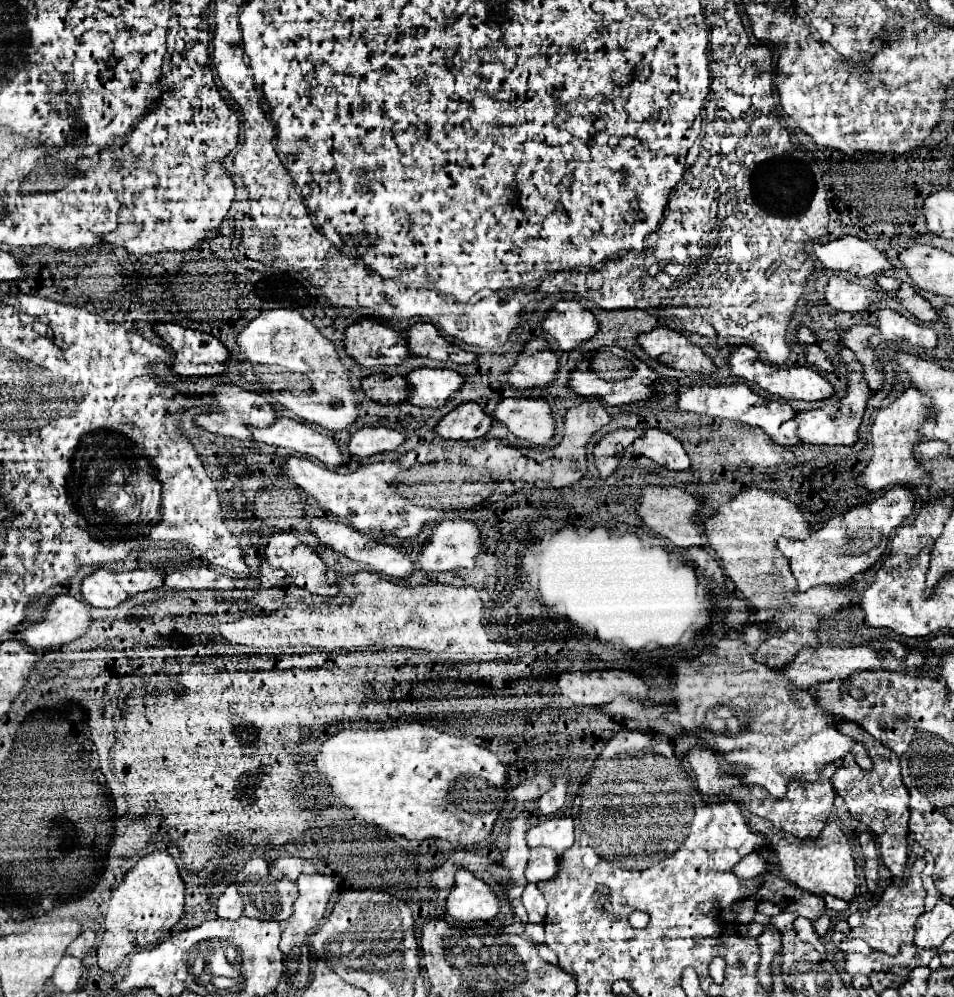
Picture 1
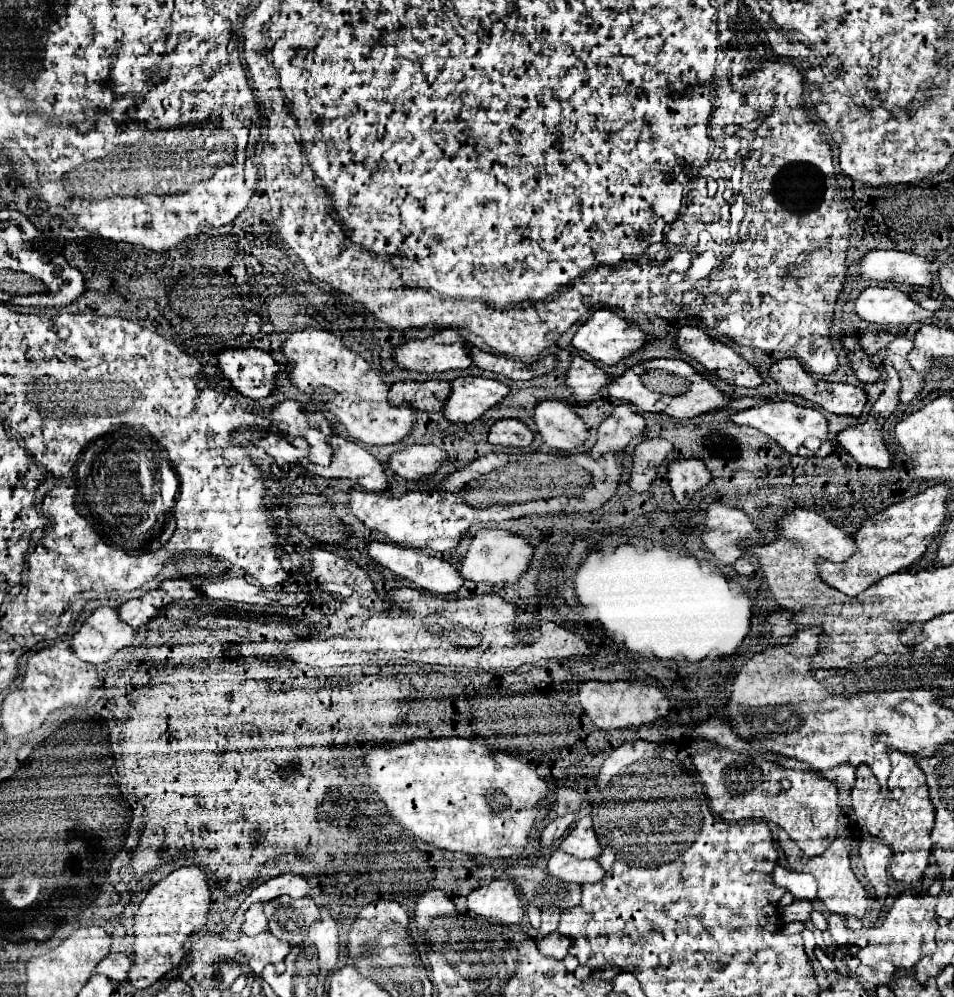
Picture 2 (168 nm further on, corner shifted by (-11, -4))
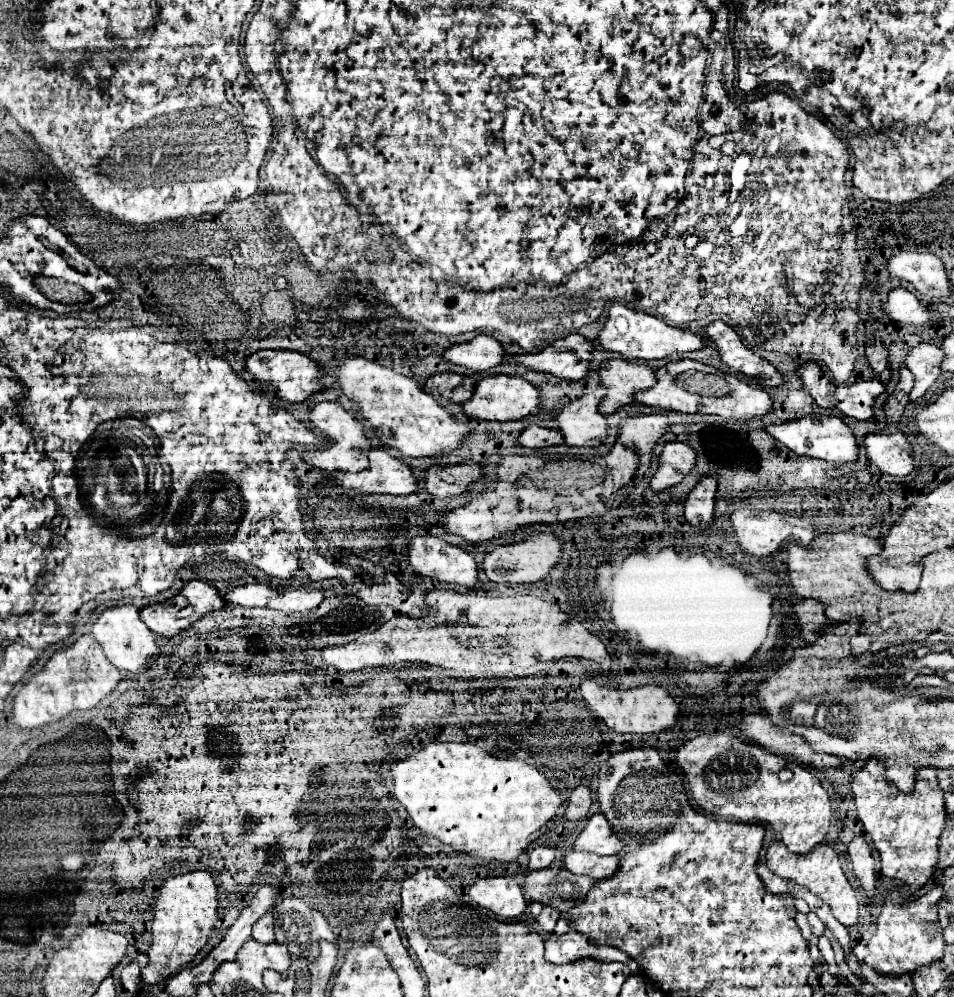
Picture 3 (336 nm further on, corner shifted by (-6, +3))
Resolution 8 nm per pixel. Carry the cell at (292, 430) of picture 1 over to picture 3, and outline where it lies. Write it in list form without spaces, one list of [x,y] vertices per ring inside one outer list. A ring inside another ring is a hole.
[[[370,450],[370,470],[364,472],[332,472],[332,478],[344,488],[356,488],[366,494],[408,496],[418,492],[418,480],[410,466],[386,450]]]

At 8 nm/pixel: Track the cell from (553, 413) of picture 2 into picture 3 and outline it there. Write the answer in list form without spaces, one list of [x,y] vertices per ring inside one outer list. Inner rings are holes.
[[[596,388],[588,396],[582,396],[568,404],[556,418],[560,432],[568,446],[588,446],[598,448],[606,444],[608,438],[608,420],[600,414],[598,406],[608,392],[606,388]]]

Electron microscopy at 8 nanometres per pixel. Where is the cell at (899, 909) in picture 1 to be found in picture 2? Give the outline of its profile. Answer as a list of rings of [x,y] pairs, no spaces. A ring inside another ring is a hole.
[[[901,893],[893,907],[889,909],[885,921],[881,927],[871,929],[869,943],[859,949],[859,959],[863,965],[873,965],[879,959],[891,961],[895,967],[913,967],[921,955],[933,953],[935,951],[935,931],[937,931],[937,921],[935,921],[935,909],[933,901],[915,893]]]

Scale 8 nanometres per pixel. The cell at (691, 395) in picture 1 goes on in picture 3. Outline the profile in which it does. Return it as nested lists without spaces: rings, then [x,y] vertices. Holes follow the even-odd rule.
[[[828,416],[822,420],[814,418],[802,418],[796,422],[784,422],[782,426],[768,426],[766,432],[780,440],[784,446],[788,446],[794,454],[798,456],[810,456],[810,458],[820,458],[826,462],[832,462],[834,466],[844,466],[848,462],[858,460],[858,442],[852,430],[842,422],[842,418]]]

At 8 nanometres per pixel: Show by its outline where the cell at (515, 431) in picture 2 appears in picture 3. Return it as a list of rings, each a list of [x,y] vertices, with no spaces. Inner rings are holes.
[[[530,426],[520,434],[520,444],[528,448],[544,448],[544,446],[556,446],[564,444],[564,438],[558,430],[548,430],[540,426]]]

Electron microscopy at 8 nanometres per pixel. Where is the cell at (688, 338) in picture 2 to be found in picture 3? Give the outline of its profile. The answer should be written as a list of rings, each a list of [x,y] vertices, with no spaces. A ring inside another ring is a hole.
[[[724,322],[710,324],[706,330],[706,338],[718,346],[722,360],[730,368],[742,372],[748,378],[760,378],[768,386],[784,384],[784,376],[768,360],[760,358],[750,348],[746,348],[736,330],[730,328],[728,324]]]

